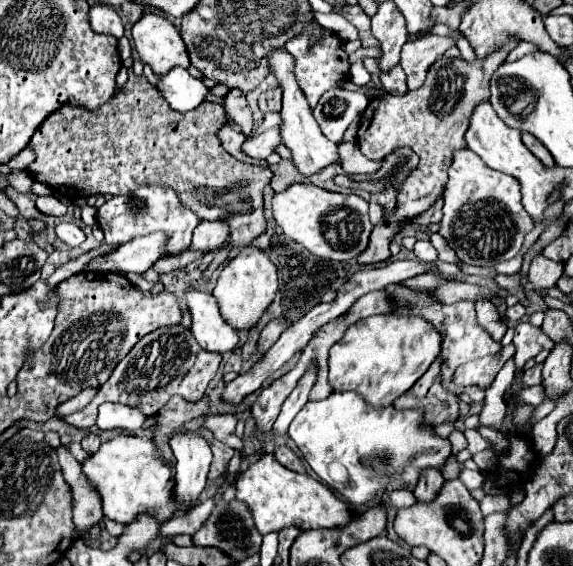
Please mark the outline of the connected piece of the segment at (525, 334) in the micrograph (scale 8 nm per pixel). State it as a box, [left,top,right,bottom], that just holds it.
[514,321,552,369]

